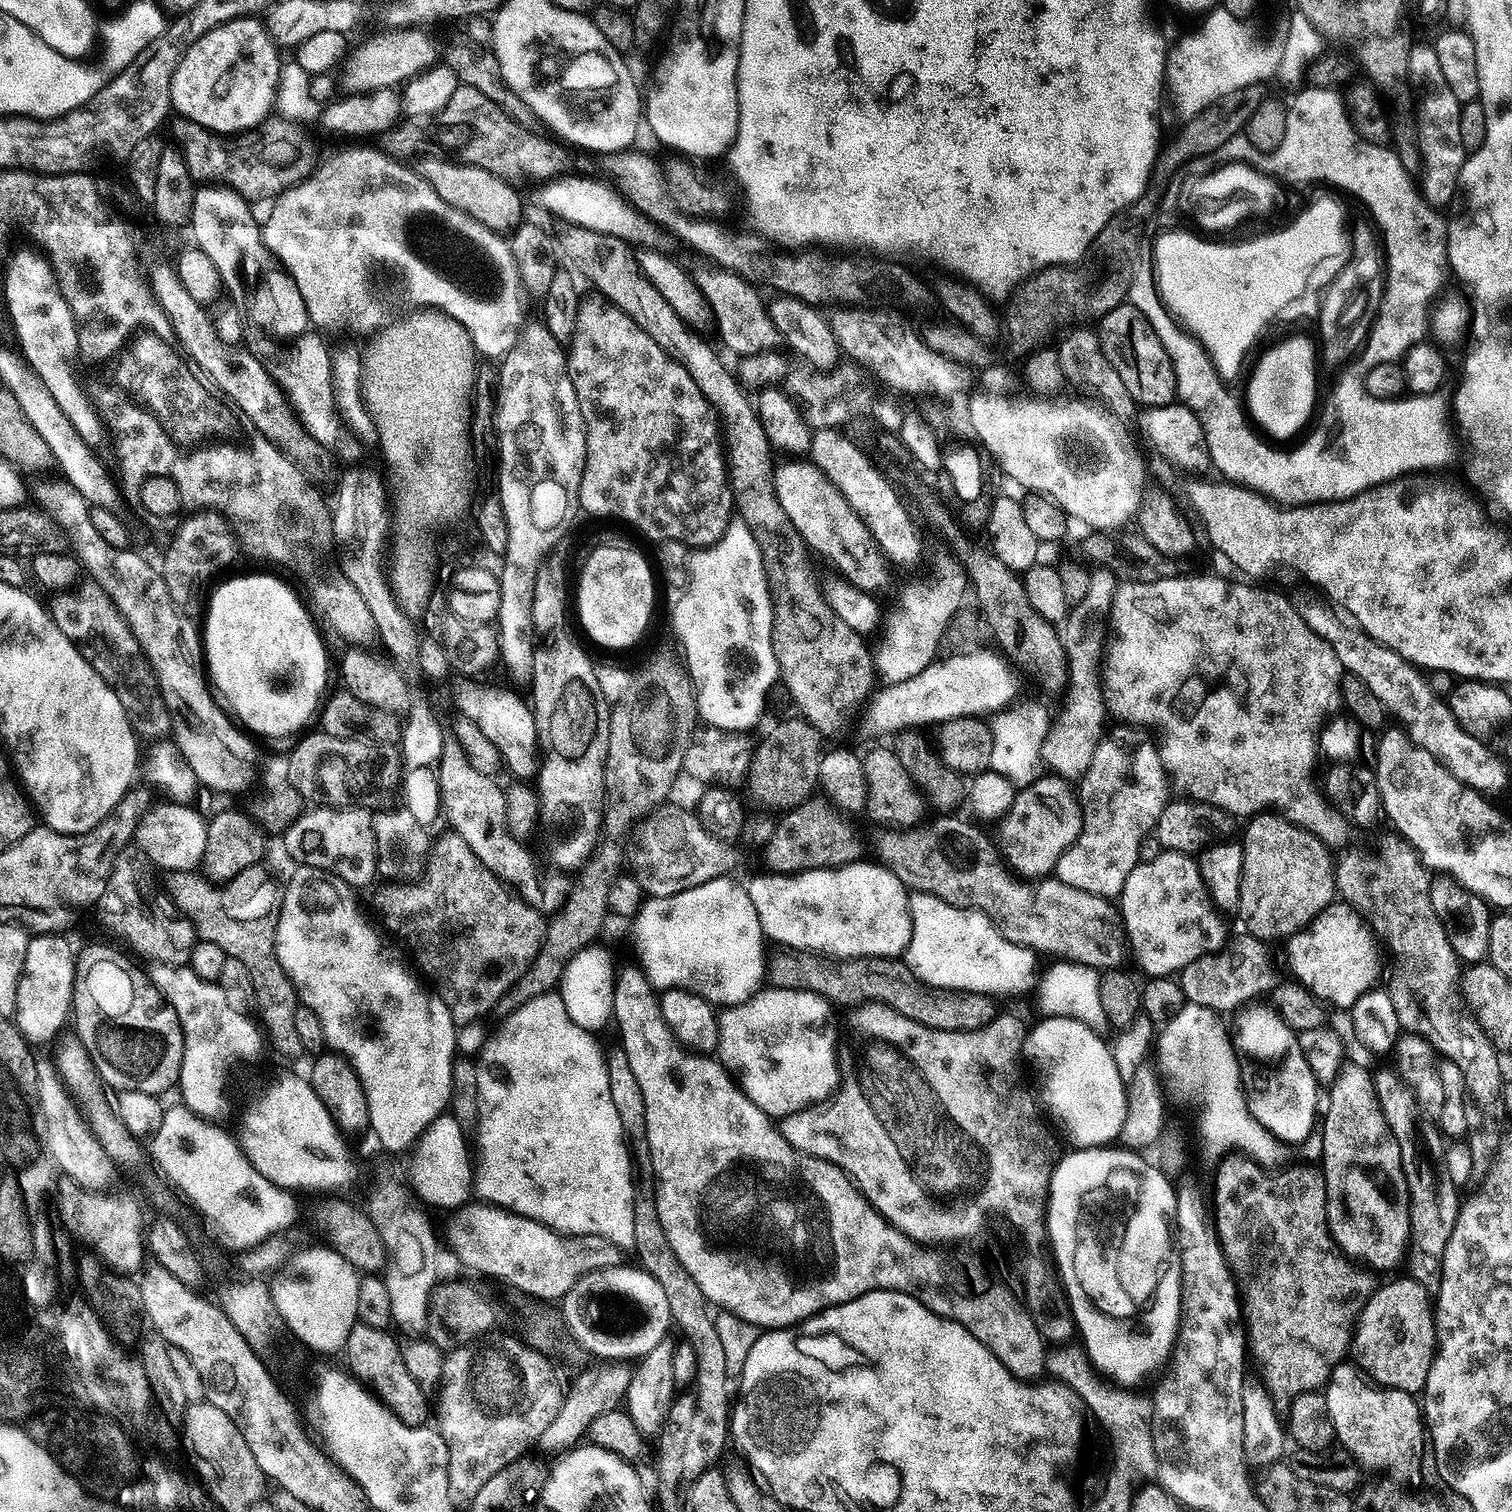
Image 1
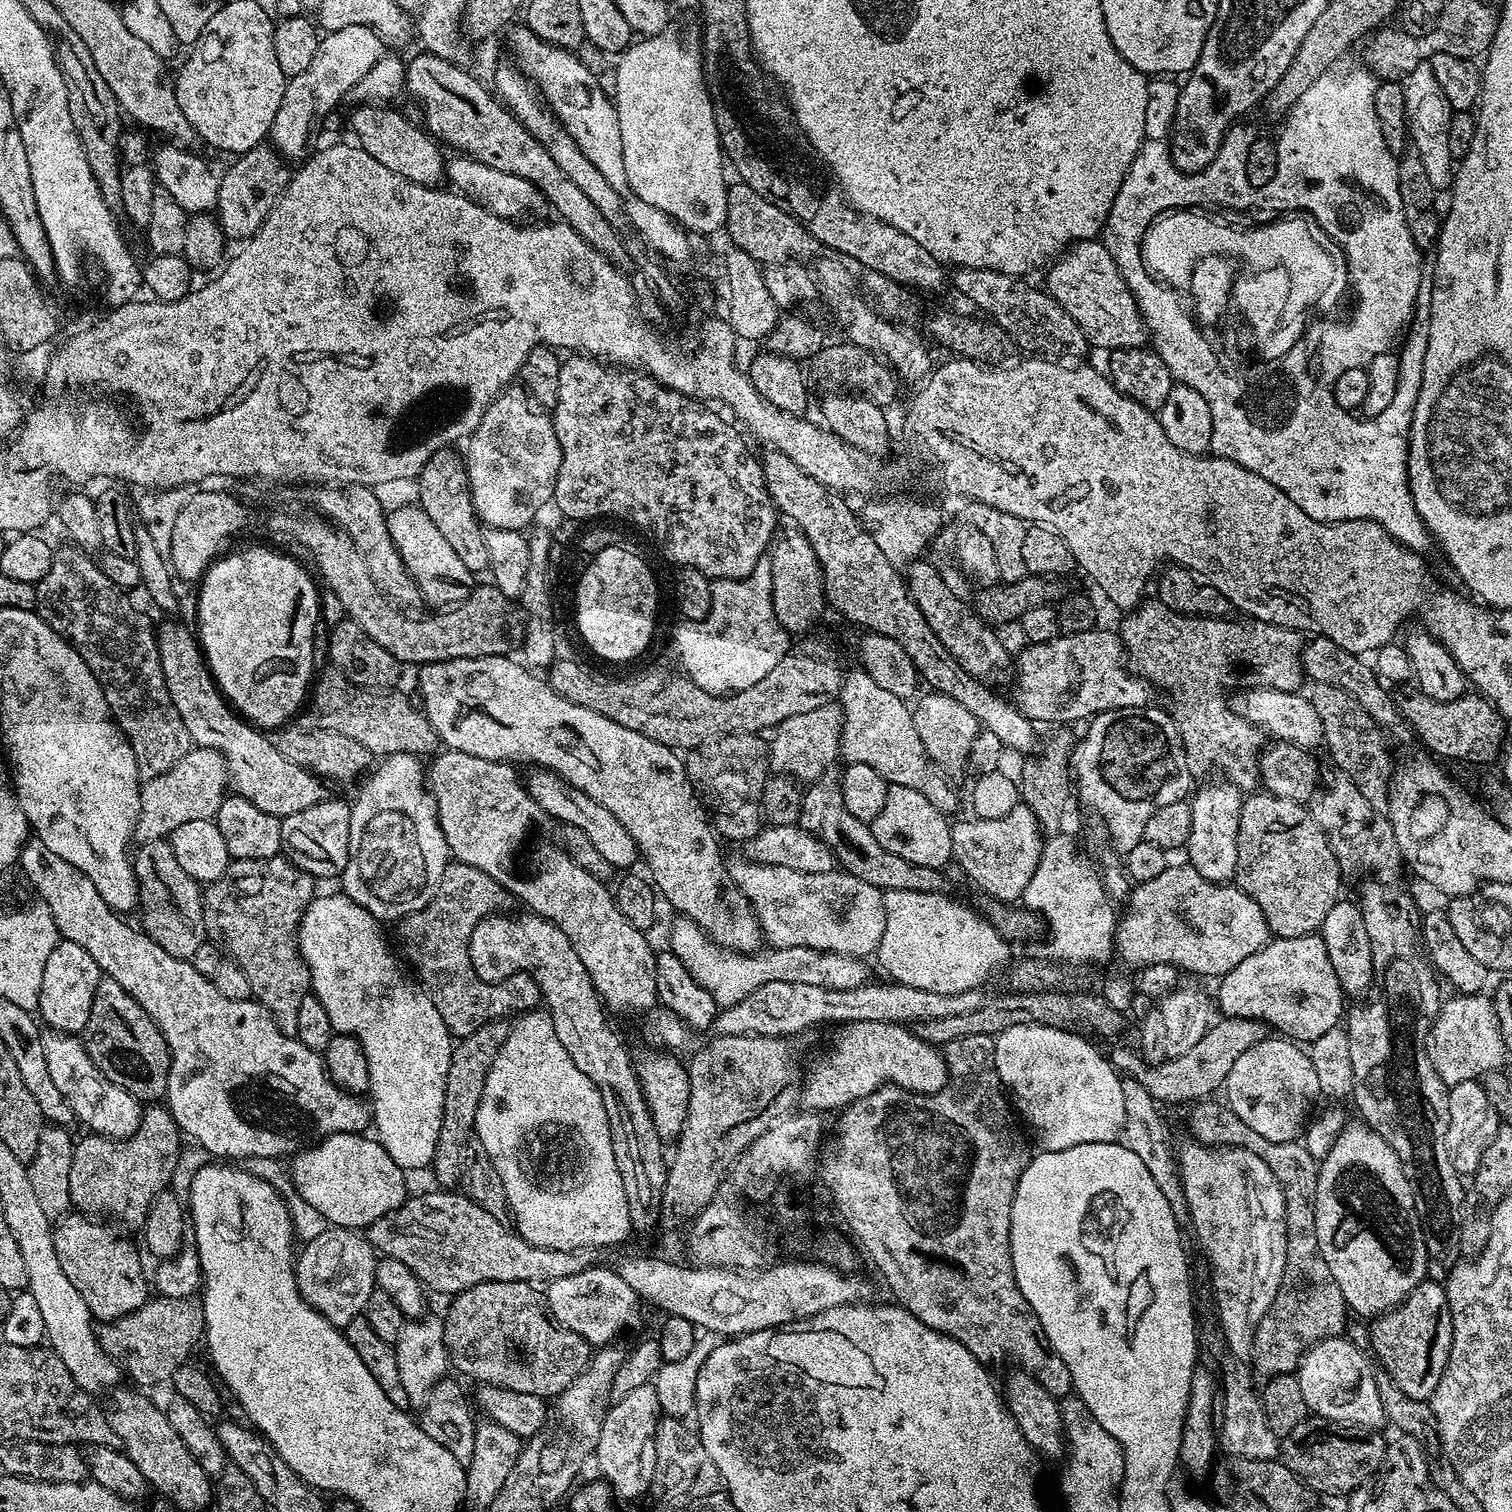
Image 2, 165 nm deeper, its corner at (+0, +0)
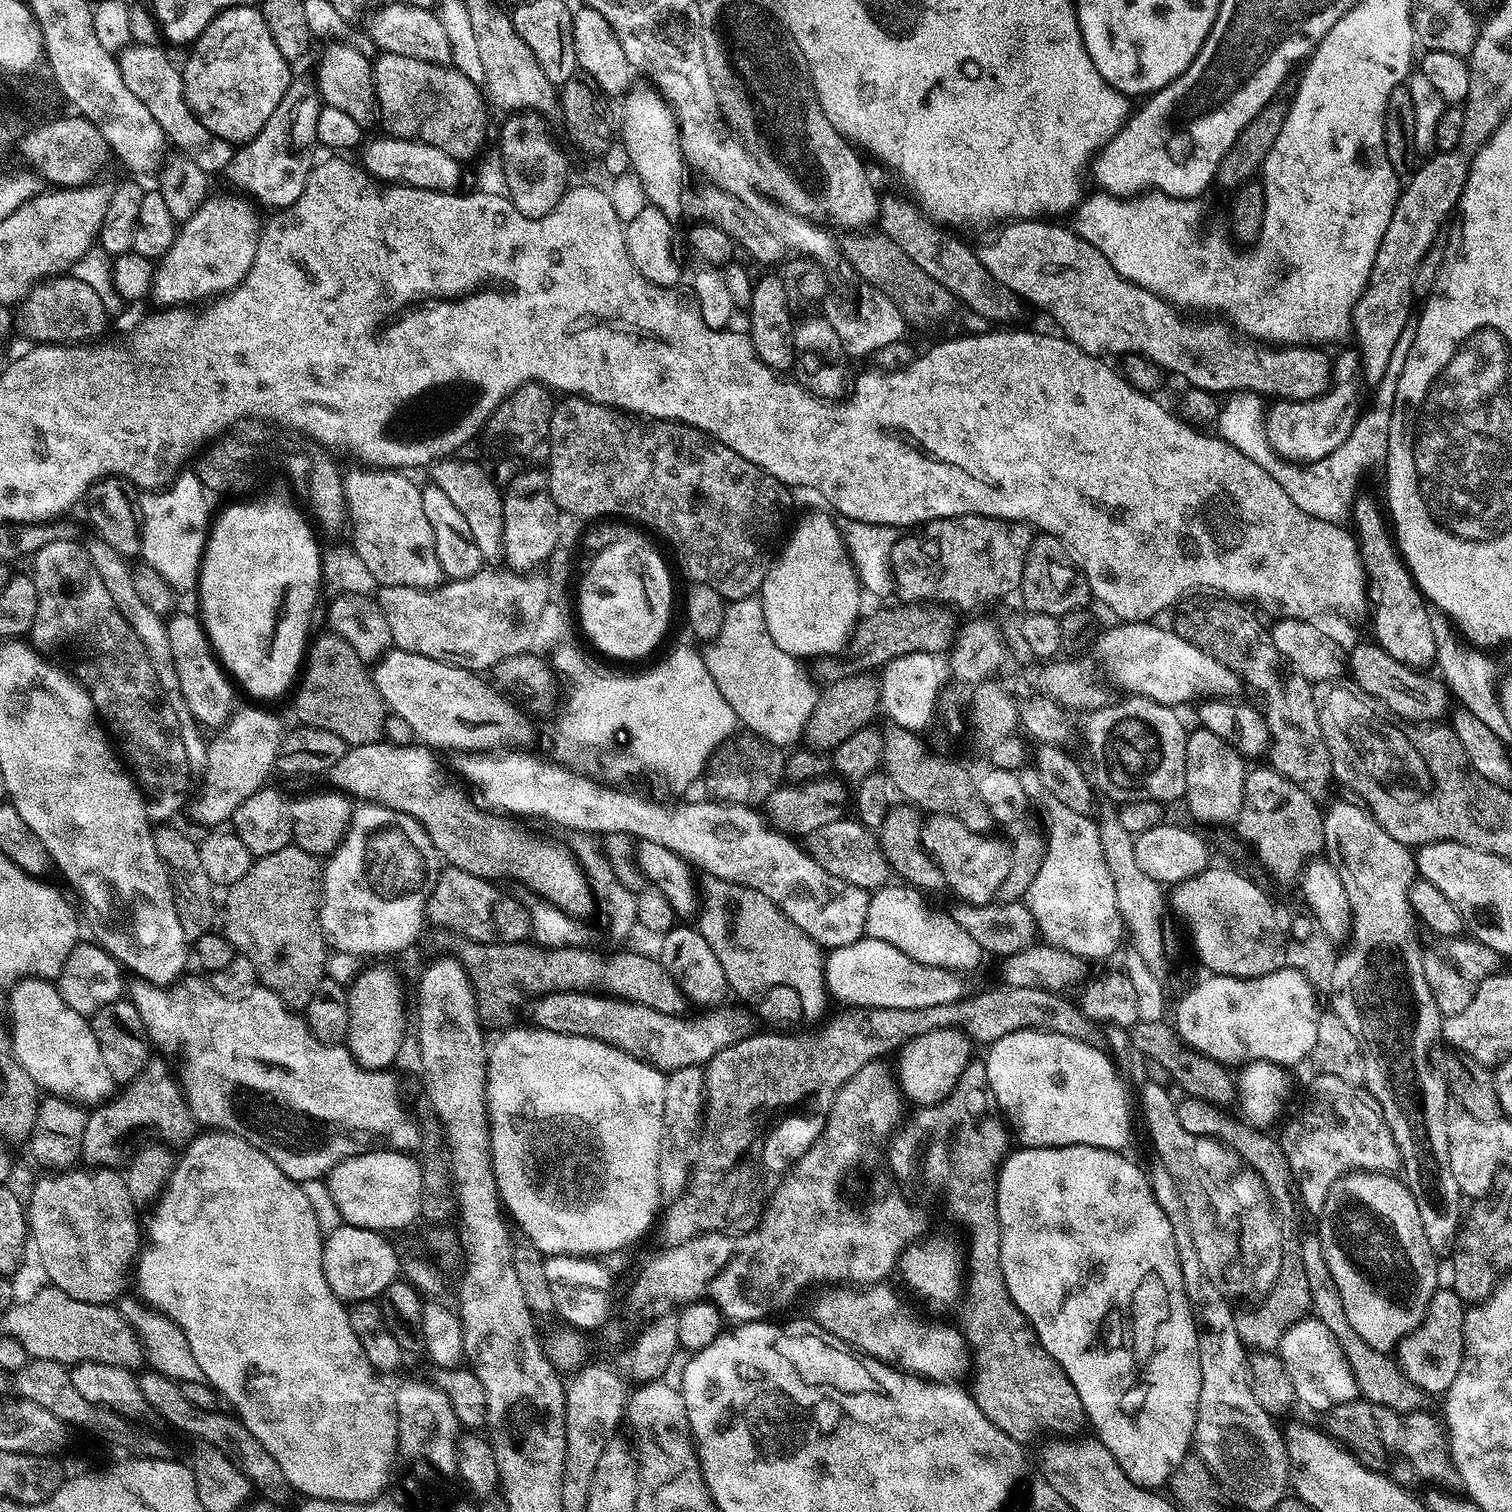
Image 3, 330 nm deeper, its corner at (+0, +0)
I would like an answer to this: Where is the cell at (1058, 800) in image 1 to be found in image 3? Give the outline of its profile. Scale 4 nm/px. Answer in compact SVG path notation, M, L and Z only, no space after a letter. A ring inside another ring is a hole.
M944 812L927 817L924 839L949 889L952 887L969 904L993 903L1010 871L1012 848L1008 840L999 840L996 834L971 832L958 818Z

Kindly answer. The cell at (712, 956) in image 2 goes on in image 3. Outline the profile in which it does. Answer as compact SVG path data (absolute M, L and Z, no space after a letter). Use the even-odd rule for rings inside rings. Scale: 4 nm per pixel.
M869 936L831 949L824 962L824 985L829 995L849 1007L922 1010L922 1006L942 1006L965 995L960 980L957 973L920 964L896 946Z

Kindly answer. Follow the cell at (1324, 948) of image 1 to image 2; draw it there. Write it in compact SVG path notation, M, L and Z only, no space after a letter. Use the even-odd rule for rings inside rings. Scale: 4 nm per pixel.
M1318 934L1270 939L1263 948L1219 977L1218 984L1218 1008L1224 1016L1245 1016L1265 1025L1273 1024L1280 1031L1277 1033L1296 1042L1322 1038L1326 1030L1341 1023L1346 1012L1346 993L1340 987L1340 979L1330 962L1324 939Z

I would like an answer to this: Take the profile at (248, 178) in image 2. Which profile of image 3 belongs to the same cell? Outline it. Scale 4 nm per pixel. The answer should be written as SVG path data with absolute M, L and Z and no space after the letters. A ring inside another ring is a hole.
M209 195L194 215L179 225L174 246L170 246L167 254L161 256L155 265L151 291L161 300L161 305L176 306L202 296L212 298L217 294L232 291L244 281L250 266L254 266L254 254L258 250L262 231L262 220L256 217L257 205L251 199L245 199L240 196Z

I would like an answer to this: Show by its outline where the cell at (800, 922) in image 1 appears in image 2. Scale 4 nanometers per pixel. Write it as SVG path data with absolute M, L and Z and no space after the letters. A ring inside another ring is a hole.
M741 863L731 865L730 879L756 911L756 919L760 921L763 935L767 939L769 936L775 947L812 947L814 950L859 958L867 957L867 952L875 953L879 949L886 930L884 892L870 886L870 882L862 882L862 878L851 876L843 870L806 873L786 866Z

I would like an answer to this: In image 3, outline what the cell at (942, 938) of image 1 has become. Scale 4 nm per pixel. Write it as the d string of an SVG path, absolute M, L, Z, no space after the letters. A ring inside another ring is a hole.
M888 882L871 893L868 902L867 935L896 946L898 950L902 950L903 954L910 954L910 958L914 958L926 966L945 968L957 974L965 974L964 972L970 971L971 968L978 967L980 959L982 959L978 942L974 942L974 938L970 938L970 934L966 934L966 930L962 930L962 926L958 926L955 918L947 911L939 912L938 909L931 908L927 898L924 897L927 895L921 889L913 888L904 882L895 883Z

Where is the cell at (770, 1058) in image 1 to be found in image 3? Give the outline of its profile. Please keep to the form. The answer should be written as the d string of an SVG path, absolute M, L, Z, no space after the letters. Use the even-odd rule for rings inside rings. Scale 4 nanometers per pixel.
M951 1028L950 1030L930 1030L930 1034L922 1034L906 1042L903 1048L899 1049L895 1057L896 1066L894 1065L894 1077L899 1090L905 1097L908 1096L913 1100L913 1105L927 1106L937 1104L945 1100L954 1090L956 1083L962 1078L962 1070L974 1059L973 1041L968 1039L968 1035Z

